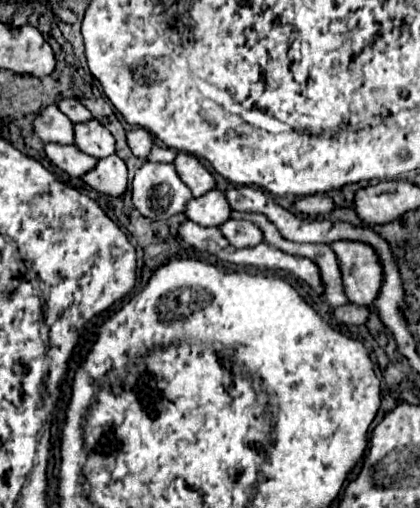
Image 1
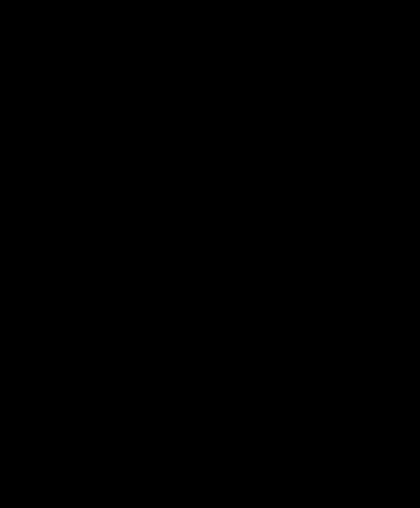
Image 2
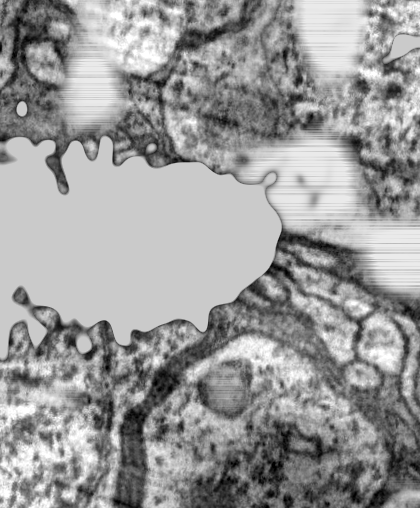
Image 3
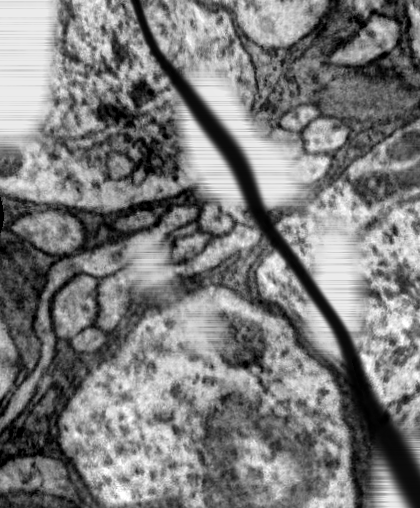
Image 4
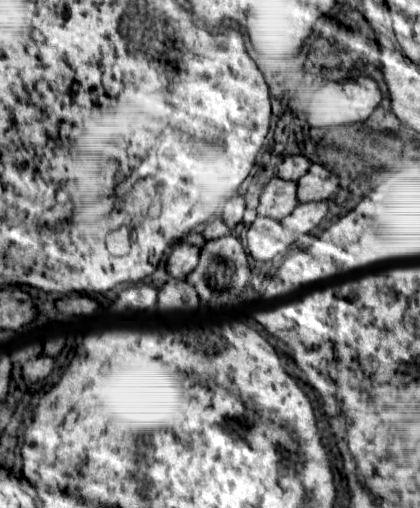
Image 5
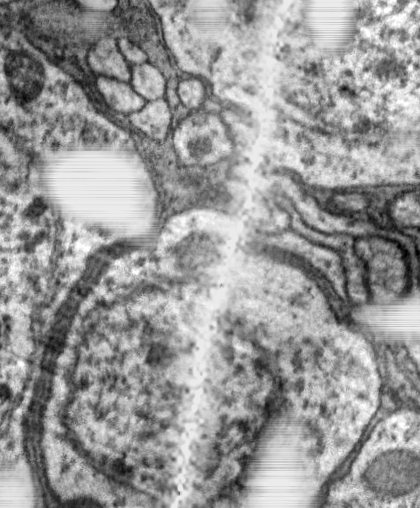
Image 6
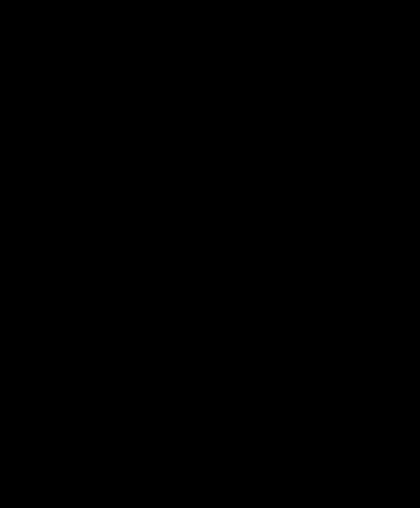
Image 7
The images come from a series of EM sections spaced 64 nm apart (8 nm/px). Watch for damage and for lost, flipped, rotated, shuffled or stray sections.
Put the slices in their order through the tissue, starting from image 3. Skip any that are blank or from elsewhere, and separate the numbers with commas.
3, 4, 5, 1, 6

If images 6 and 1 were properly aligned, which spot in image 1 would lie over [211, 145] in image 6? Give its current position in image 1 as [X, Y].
[173, 195]

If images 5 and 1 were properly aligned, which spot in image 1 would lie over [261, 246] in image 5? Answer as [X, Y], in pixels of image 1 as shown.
[110, 177]

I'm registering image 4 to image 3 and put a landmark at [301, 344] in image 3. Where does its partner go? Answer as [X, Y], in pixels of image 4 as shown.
[160, 304]

